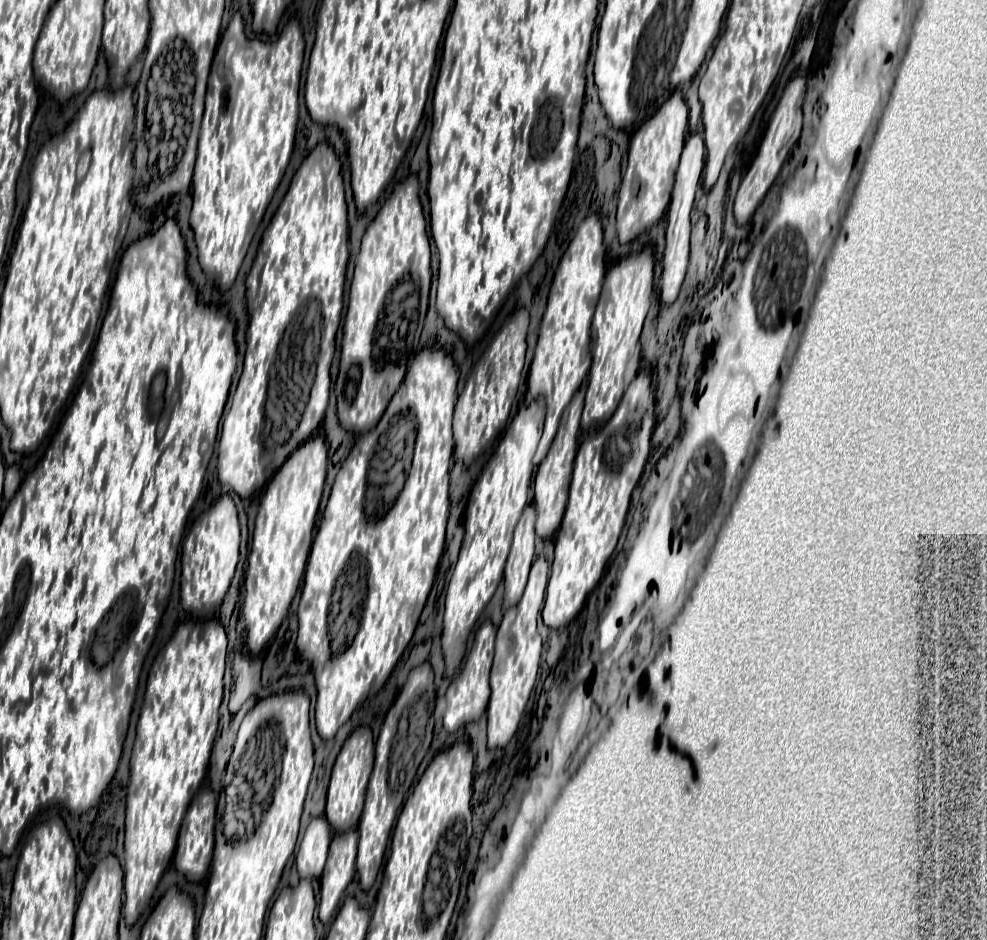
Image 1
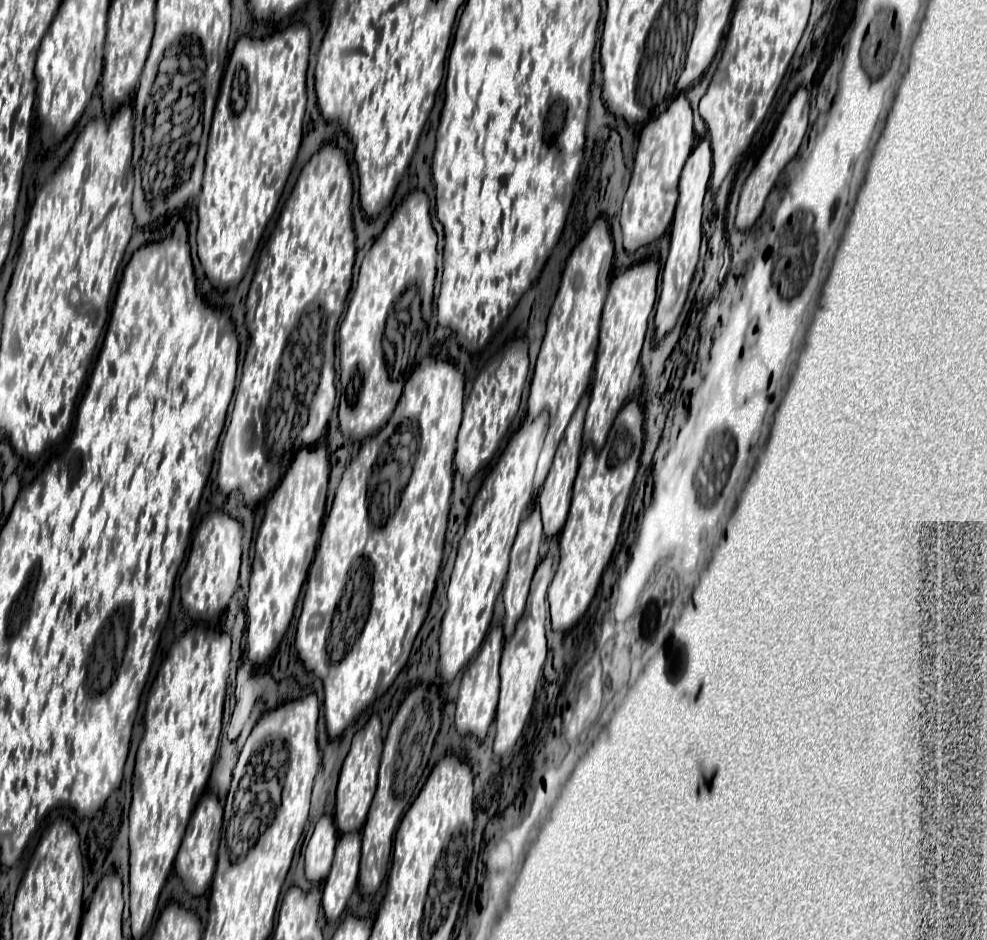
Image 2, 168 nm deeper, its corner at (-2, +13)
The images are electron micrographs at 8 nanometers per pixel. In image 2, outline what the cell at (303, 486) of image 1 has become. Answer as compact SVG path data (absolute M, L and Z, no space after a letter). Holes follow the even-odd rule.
M318 443L314 447L304 447L298 451L280 485L272 491L266 503L266 513L254 545L256 555L252 561L250 593L246 599L247 658L258 665L272 657L292 619L302 583L308 575L308 567L320 539L329 475L330 463L325 445Z

